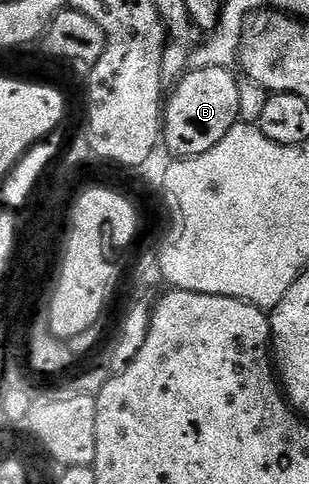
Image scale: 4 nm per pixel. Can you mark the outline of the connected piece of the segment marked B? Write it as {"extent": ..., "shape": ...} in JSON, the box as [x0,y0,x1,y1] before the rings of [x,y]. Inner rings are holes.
{"extent":[162,67,240,158],"shape":[[[222,67],[189,68],[175,82],[162,109],[162,145],[177,158],[193,157],[218,147],[226,131],[240,121],[240,87],[232,69]]]}

